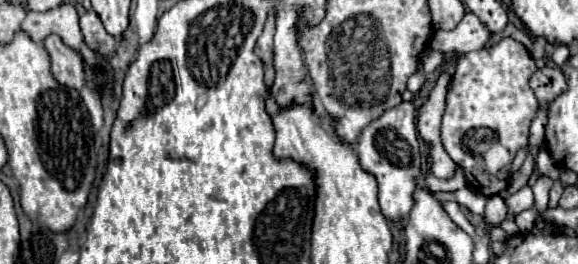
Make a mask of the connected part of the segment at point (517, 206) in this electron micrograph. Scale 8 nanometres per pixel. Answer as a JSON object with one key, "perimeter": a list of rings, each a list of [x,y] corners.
{"perimeter":[[[524,185],[522,189],[518,189],[518,191],[512,193],[510,197],[506,197],[506,205],[508,205],[508,213],[510,213],[510,215],[518,215],[518,213],[530,209],[532,203],[534,203],[532,185]]]}

